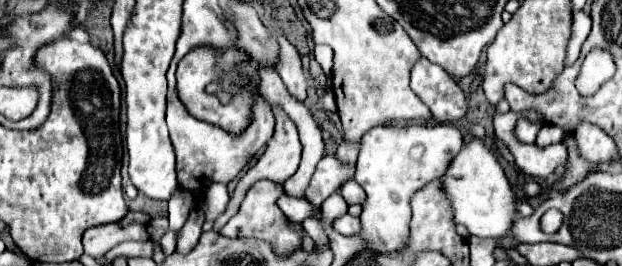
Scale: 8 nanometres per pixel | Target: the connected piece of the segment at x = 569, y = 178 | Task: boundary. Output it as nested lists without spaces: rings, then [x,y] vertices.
[[[567,135],[563,142],[568,148],[568,172],[566,176],[556,184],[556,192],[564,192],[580,180],[585,178],[590,172],[604,170],[604,166],[590,166],[586,160],[581,158],[576,152],[576,142],[571,135]]]

